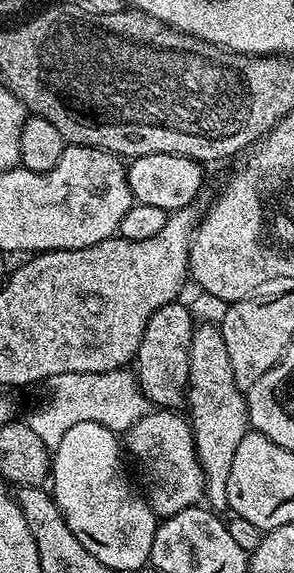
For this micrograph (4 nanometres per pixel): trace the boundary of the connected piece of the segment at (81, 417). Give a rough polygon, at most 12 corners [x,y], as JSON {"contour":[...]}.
{"contour":[[128,368],[52,382],[27,423],[50,447],[75,423],[124,434],[150,412]]}

